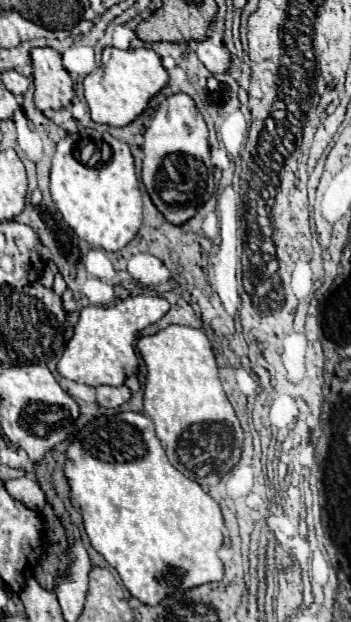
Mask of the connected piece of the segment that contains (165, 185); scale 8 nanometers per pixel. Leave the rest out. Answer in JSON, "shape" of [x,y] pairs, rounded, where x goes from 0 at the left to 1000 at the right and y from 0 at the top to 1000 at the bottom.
{"shape":[[[496,150],[467,159],[410,211],[405,230],[405,291],[433,326],[496,362],[536,355],[558,333],[615,307],[610,265],[593,252],[593,207],[558,166],[530,150]]]}

